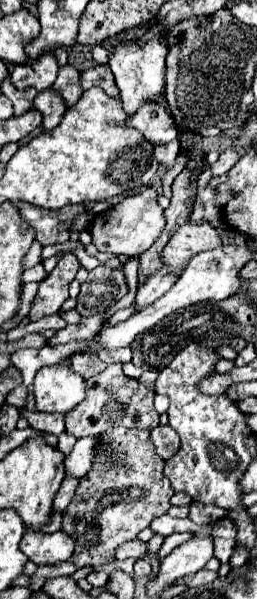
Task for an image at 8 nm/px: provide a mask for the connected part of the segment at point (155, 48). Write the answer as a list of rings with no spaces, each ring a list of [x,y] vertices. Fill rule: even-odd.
[[[155,36],[143,46],[137,46],[135,42],[121,42],[113,50],[109,66],[115,74],[119,92],[123,94],[123,110],[129,116],[137,112],[137,106],[143,106],[145,102],[155,102],[159,96],[165,94],[165,58],[167,58],[167,46],[159,42],[159,36]]]

